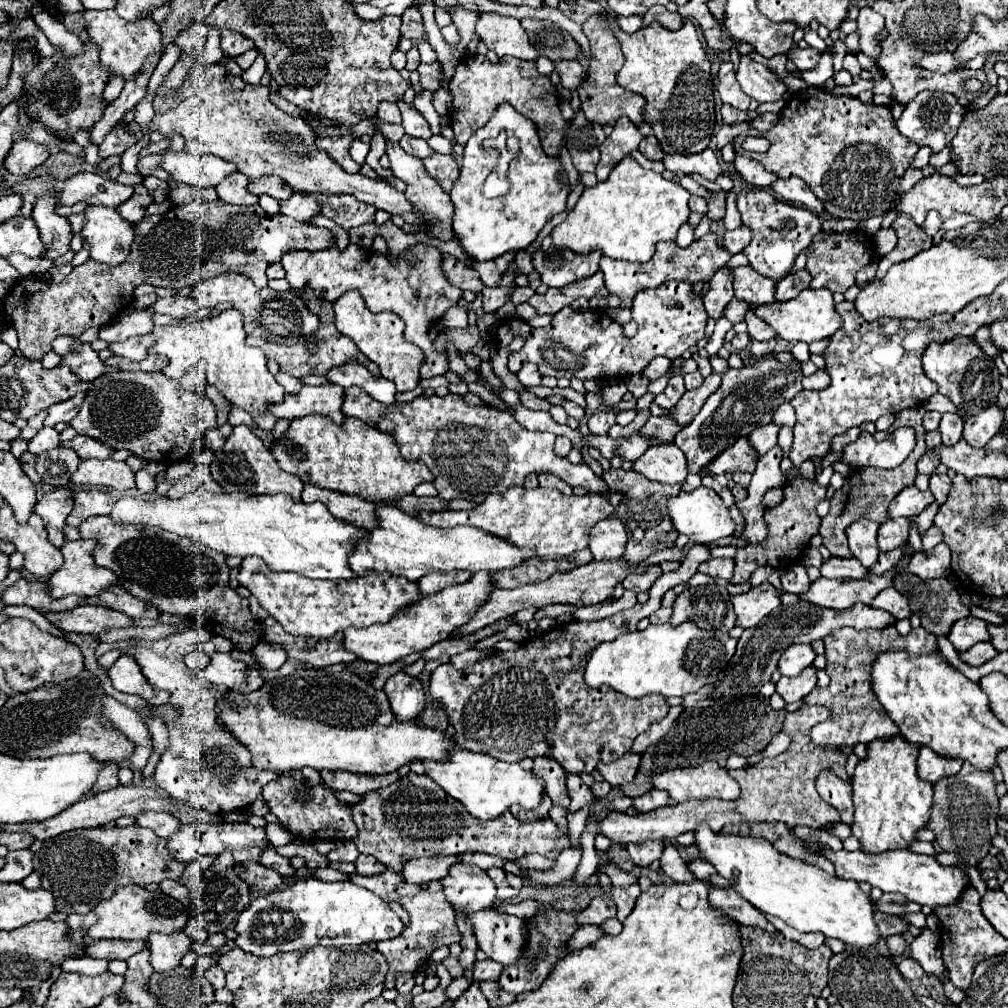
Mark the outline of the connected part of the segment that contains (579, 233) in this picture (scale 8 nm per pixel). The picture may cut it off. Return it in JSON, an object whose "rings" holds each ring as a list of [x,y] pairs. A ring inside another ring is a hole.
{"rings":[[[624,157],[606,181],[586,187],[576,207],[550,233],[554,247],[586,255],[600,249],[612,259],[650,261],[656,243],[674,241],[678,227],[688,221],[690,193],[654,171],[642,169],[634,157]]]}

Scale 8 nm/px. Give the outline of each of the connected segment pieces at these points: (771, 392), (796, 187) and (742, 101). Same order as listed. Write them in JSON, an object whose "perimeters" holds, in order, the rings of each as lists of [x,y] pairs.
{"perimeters":[[[[774,357],[758,359],[754,365],[746,365],[742,369],[730,369],[728,373],[722,375],[722,383],[716,393],[712,393],[706,403],[702,405],[700,413],[694,417],[694,421],[684,427],[674,443],[684,451],[688,459],[688,477],[682,485],[682,489],[696,489],[702,485],[700,481],[700,469],[716,457],[716,453],[724,451],[736,437],[746,437],[752,433],[754,427],[770,423],[770,413],[780,405],[784,399],[792,399],[800,389],[802,373],[800,373],[800,363],[784,365]]],[[[788,177],[788,179],[778,179],[770,185],[770,189],[774,191],[774,195],[778,199],[784,199],[792,205],[798,207],[806,207],[814,213],[822,213],[824,207],[822,203],[816,199],[816,195],[808,189],[808,185],[804,185],[804,181],[800,181],[800,177]]],[[[730,61],[720,65],[720,73],[718,73],[718,93],[722,103],[730,103],[736,109],[746,111],[750,105],[750,97],[740,89],[738,81],[736,81],[736,73],[734,73],[734,65]]]]}

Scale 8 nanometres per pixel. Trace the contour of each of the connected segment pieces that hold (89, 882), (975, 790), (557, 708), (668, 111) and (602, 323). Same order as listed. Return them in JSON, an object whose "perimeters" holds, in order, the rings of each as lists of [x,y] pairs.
{"perimeters":[[[[138,825],[128,827],[94,827],[94,829],[74,829],[60,833],[54,839],[44,841],[42,849],[34,855],[34,871],[42,879],[42,887],[54,895],[56,911],[62,913],[90,913],[94,905],[112,897],[118,887],[136,883],[160,883],[164,879],[178,879],[186,865],[172,861],[166,851],[166,839],[152,833],[152,829],[144,829]]],[[[964,761],[962,769],[956,775],[942,777],[934,785],[934,805],[926,827],[934,831],[942,851],[960,855],[960,863],[954,867],[960,869],[962,873],[968,873],[968,867],[978,867],[980,859],[988,855],[992,839],[998,835],[996,829],[998,797],[994,789],[996,783],[992,773],[980,771],[968,761]]],[[[694,543],[686,549],[686,555],[678,569],[662,573],[652,589],[650,599],[640,605],[636,603],[632,609],[620,611],[612,617],[600,621],[572,621],[566,625],[558,625],[552,631],[546,631],[542,639],[532,639],[524,643],[518,651],[496,651],[484,661],[458,671],[452,663],[440,665],[430,679],[430,695],[444,707],[448,713],[450,725],[454,727],[454,741],[460,749],[486,753],[496,759],[504,759],[506,763],[518,763],[524,757],[552,757],[558,761],[566,773],[592,773],[598,763],[610,763],[620,759],[630,747],[632,741],[648,731],[648,727],[656,721],[662,721],[668,715],[668,701],[660,695],[648,695],[644,699],[630,699],[614,689],[592,689],[584,685],[584,655],[592,651],[602,641],[612,641],[622,633],[636,631],[636,623],[642,617],[650,617],[656,609],[660,609],[662,595],[674,585],[688,583],[688,579],[696,573],[698,565],[710,557],[710,547],[704,543]]],[[[608,11],[598,13],[598,17],[610,25],[626,57],[626,63],[618,73],[618,83],[646,99],[644,117],[646,123],[652,125],[664,153],[704,151],[714,131],[714,95],[710,59],[694,23],[688,21],[678,31],[668,31],[652,21],[650,25],[640,27],[636,33],[626,33],[620,29],[618,19]]],[[[668,281],[668,285],[639,291],[630,310],[633,320],[638,324],[638,330],[636,337],[628,339],[626,347],[622,327],[616,325],[616,321],[610,321],[606,311],[598,313],[592,309],[562,309],[554,315],[554,321],[542,329],[534,329],[520,317],[512,317],[498,327],[496,341],[500,346],[507,347],[514,335],[530,337],[528,345],[524,345],[516,353],[510,353],[508,357],[508,369],[514,373],[518,373],[524,363],[536,363],[542,375],[568,379],[578,377],[586,381],[606,377],[628,377],[632,373],[640,373],[658,355],[674,361],[704,337],[708,315],[704,313],[702,299],[694,295],[692,285],[684,281]]]]}

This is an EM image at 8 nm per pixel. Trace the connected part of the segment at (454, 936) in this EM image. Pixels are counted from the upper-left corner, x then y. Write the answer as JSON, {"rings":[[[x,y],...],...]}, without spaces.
{"rings":[[[420,893],[420,895],[414,895],[414,897],[404,897],[404,901],[400,905],[410,915],[408,927],[398,937],[388,939],[388,941],[380,941],[376,945],[376,949],[384,955],[384,959],[388,961],[388,967],[390,967],[388,975],[386,975],[386,981],[384,981],[386,989],[394,989],[396,987],[398,975],[424,971],[430,955],[440,945],[450,945],[450,943],[458,943],[460,941],[460,931],[458,931],[458,925],[456,925],[456,913],[444,901],[442,893],[434,893],[434,895],[432,893]]]}

